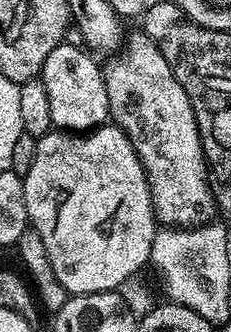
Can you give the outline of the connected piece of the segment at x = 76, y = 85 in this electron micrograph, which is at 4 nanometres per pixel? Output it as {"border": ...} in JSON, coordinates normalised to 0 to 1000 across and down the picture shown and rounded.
{"border":[[[294,130],[255,133],[216,151],[216,175],[199,175],[169,238],[186,241],[199,283],[216,292],[229,389],[359,404],[437,383],[472,358],[450,220],[437,196],[416,196],[411,178],[420,172],[359,142]]]}

